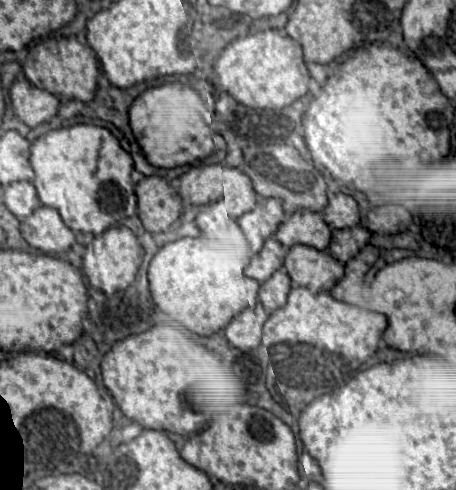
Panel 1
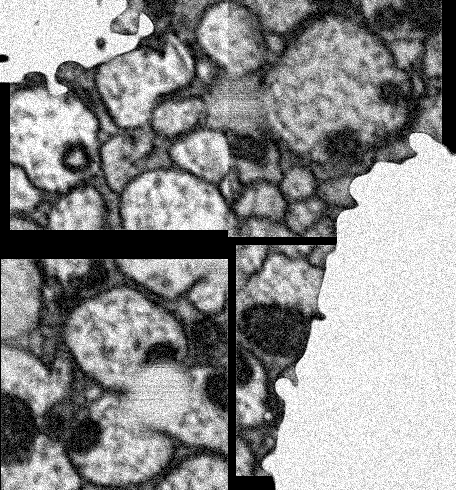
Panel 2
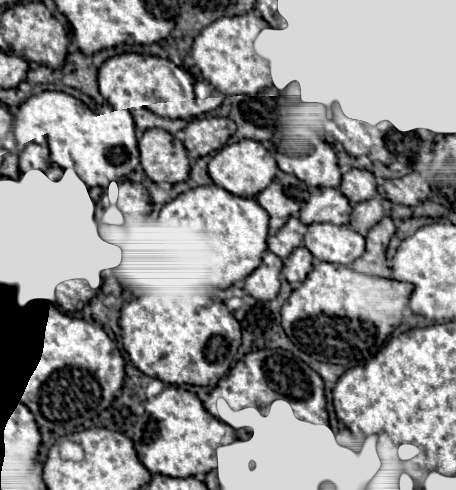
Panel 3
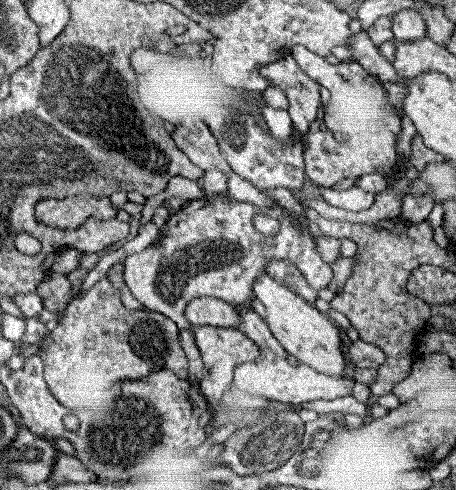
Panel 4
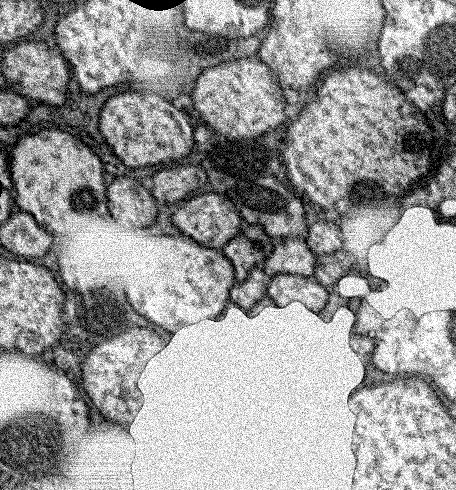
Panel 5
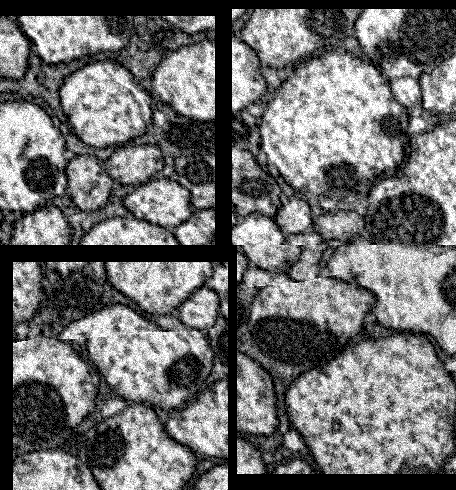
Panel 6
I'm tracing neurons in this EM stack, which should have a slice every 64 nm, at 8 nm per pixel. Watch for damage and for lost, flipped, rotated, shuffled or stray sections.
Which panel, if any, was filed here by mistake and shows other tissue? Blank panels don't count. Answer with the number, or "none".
4

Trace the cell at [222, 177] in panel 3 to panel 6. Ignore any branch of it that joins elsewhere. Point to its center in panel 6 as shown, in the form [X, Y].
[167, 203]

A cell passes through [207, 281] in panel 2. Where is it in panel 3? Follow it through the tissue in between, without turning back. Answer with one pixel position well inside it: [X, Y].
[264, 284]

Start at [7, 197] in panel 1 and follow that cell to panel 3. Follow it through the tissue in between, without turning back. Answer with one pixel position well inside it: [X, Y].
[34, 162]

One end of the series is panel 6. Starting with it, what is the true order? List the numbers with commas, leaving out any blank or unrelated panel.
6, 1, 2, 5, 3

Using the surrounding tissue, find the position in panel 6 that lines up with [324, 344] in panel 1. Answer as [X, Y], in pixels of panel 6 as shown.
[313, 319]

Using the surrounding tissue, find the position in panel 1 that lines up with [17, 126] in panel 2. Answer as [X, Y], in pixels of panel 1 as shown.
[51, 168]

